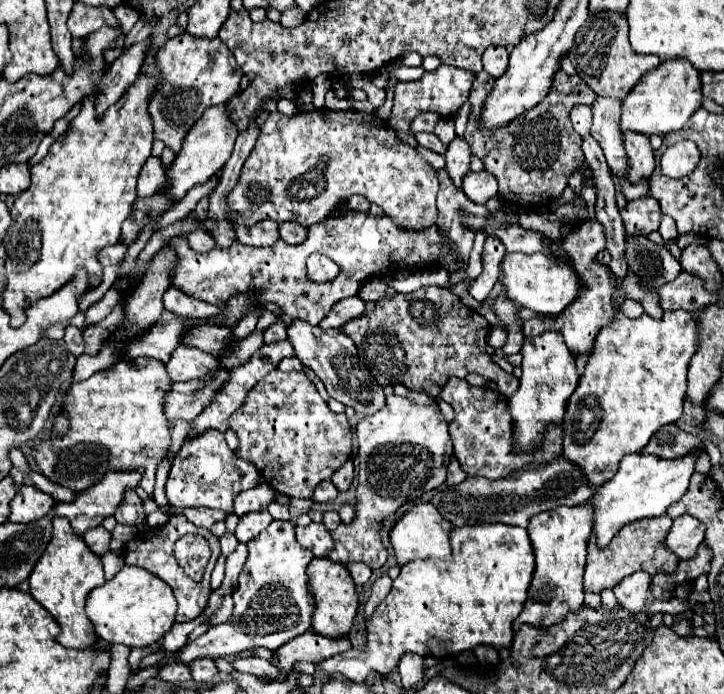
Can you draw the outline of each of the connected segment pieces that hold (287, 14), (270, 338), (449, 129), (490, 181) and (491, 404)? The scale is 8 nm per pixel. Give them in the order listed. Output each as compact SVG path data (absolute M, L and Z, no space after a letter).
M299 7L289 9L282 14L280 23L288 28L297 27L305 21L306 16L307 14Z
M276 321L274 325L270 325L264 331L264 341L266 343L274 343L274 341L284 341L286 339L286 325L284 321Z
M444 117L444 119L440 119L440 123L438 123L438 125L436 125L436 129L434 129L434 135L436 135L436 137L440 137L440 139L448 145L448 143L456 137L452 117Z
M470 173L464 177L462 183L462 191L466 193L466 197L478 205L486 205L488 199L492 199L498 193L498 185L496 179L492 175L484 173Z
M450 379L440 395L454 409L454 419L450 421L450 437L454 441L454 455L466 475L478 475L486 479L502 479L508 473L522 469L530 463L550 463L562 453L562 427L550 423L546 427L544 439L540 443L540 455L526 455L514 451L514 423L508 411L508 399L498 391L486 387L468 385L464 379Z

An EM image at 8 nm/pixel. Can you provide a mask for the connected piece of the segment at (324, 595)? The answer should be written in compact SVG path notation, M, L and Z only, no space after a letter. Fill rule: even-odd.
M312 559L308 565L308 581L312 599L316 599L316 611L312 615L312 631L324 637L344 637L348 635L356 609L358 609L358 593L352 583L348 569L330 559Z

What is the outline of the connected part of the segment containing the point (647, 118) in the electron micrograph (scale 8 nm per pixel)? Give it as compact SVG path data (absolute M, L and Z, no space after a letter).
M670 59L648 71L640 83L622 101L620 131L636 131L644 135L666 135L684 127L692 113L700 107L702 87L700 73L686 59Z

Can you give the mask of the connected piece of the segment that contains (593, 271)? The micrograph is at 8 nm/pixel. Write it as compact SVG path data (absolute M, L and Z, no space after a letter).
M586 221L582 223L576 231L572 231L566 241L560 243L560 247L572 257L570 259L570 265L574 267L574 271L580 275L580 279L584 281L584 287L580 291L580 297L572 303L572 307L568 307L564 313L556 315L556 319L528 319L524 321L524 335L526 337L536 337L536 335L542 335L544 331L560 331L566 345L572 349L572 353L576 357L580 355L586 355L586 351L594 345L594 337L598 335L598 331L606 325L610 325L610 321L614 319L614 307L612 307L612 293L616 289L624 291L626 299L636 299L644 305L646 313L650 313L652 317L662 317L662 309L658 305L658 297L654 291L644 291L644 287L640 287L640 277L634 275L634 271L628 271L626 279L616 279L610 269L606 265L600 265L594 257L600 249L606 247L606 237L604 237L604 229L598 221Z

